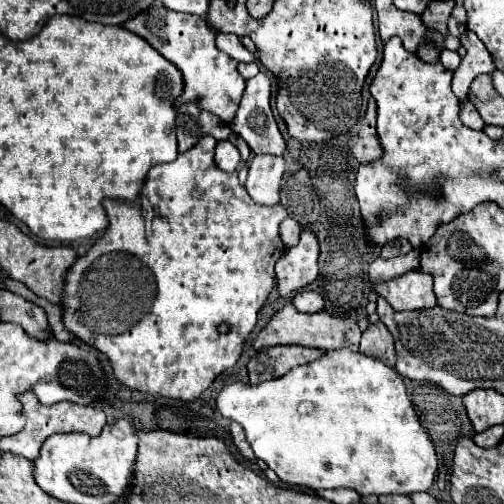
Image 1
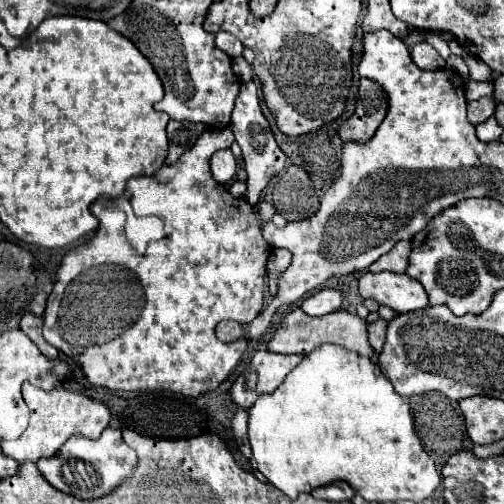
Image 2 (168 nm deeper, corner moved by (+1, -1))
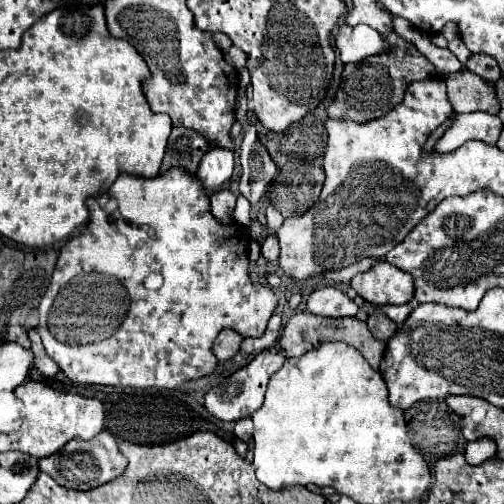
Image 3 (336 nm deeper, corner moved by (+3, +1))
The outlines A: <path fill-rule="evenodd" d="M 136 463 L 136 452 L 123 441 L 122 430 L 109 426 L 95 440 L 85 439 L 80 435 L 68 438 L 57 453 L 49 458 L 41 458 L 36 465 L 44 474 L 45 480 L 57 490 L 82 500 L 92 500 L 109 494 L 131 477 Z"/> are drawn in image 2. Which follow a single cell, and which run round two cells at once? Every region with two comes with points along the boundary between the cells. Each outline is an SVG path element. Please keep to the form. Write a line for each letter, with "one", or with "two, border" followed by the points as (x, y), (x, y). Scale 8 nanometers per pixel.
A: one

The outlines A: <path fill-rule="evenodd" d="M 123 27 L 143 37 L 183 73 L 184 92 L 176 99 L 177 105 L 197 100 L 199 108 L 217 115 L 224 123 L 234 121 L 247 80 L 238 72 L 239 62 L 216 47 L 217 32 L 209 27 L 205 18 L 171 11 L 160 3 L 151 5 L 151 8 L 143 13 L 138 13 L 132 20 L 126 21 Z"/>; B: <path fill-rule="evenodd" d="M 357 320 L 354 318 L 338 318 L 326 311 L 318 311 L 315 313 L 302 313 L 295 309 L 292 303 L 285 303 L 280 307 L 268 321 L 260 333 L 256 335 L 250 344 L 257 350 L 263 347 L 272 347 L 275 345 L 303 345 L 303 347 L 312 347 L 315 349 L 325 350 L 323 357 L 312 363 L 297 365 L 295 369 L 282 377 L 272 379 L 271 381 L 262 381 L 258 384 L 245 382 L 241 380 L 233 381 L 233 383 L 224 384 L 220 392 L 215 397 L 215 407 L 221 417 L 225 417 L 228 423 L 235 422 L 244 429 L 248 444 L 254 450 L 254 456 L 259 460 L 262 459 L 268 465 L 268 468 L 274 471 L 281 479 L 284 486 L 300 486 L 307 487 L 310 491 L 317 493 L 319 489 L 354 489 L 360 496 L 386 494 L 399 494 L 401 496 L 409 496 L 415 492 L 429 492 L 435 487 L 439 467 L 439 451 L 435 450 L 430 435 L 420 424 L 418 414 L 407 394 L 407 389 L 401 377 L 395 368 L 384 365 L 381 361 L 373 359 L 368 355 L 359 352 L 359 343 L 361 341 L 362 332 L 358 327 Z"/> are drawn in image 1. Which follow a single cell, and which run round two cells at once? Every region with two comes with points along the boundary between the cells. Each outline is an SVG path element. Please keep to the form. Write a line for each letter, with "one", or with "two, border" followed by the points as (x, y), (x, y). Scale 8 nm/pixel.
A: one
B: two, border (325, 351), (347, 347), (358, 352)

